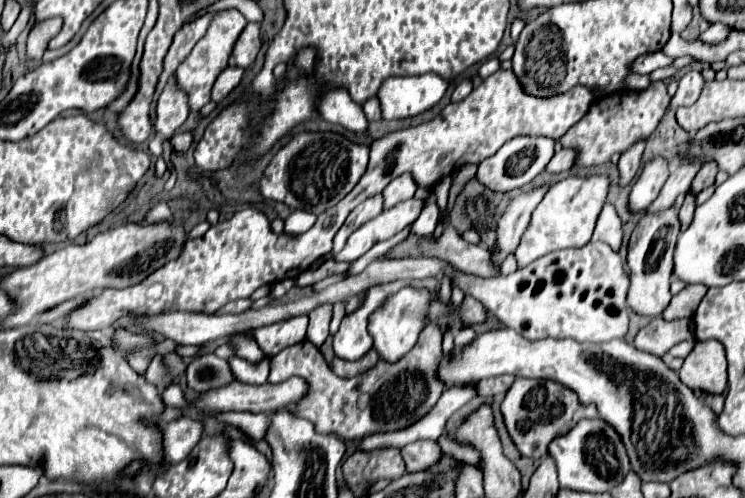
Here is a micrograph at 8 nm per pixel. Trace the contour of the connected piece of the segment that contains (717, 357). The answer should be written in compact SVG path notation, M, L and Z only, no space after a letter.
M716 340L696 342L690 356L684 360L680 378L692 390L702 390L708 394L722 394L728 386L724 346L722 344L718 346Z

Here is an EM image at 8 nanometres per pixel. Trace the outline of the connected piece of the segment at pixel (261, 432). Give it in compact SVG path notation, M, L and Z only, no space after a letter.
M238 412L238 414L220 414L216 416L218 422L226 422L232 426L240 426L246 434L256 440L264 440L270 428L270 418L266 414L252 414L252 412Z

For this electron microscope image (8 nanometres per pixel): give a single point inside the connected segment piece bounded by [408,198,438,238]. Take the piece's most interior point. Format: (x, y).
(425, 225)

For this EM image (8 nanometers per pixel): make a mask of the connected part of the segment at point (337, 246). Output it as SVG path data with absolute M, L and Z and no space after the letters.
M382 194L372 196L372 198L364 200L360 206L356 206L356 208L350 212L350 216L346 218L346 222L342 224L342 228L338 230L338 234L334 236L332 254L340 252L340 250L344 248L344 244L346 244L348 236L350 236L356 228L360 228L364 222L372 220L374 216L378 216L382 210L384 210L384 198L382 198Z

